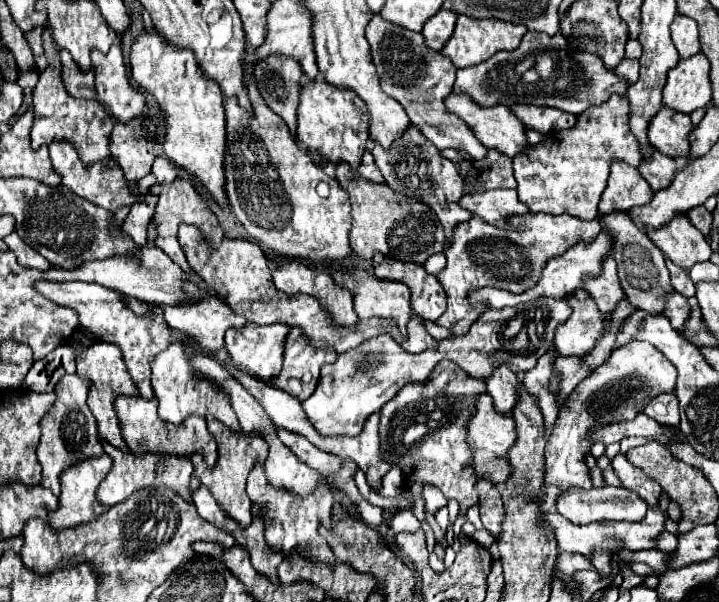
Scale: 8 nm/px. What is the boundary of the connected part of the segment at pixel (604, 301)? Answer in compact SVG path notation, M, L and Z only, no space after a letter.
M606 255L606 259L602 259L602 271L598 275L586 275L584 289L596 301L596 305L602 311L604 317L624 297L624 291L620 287L618 275L616 275L616 263L614 263L612 255Z

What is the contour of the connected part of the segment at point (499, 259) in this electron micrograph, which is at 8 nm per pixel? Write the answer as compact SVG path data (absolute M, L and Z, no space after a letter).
M546 213L516 215L508 217L506 223L508 229L500 229L490 223L484 223L474 215L470 223L460 223L454 229L454 241L444 251L448 263L436 275L448 297L448 309L442 313L442 317L438 317L436 323L450 329L454 335L464 335L470 325L486 311L486 307L470 307L470 299L466 299L468 291L482 287L498 287L510 293L522 293L534 287L534 283L538 283L542 267L546 267L552 257L562 255L580 241L590 245L602 229L598 219L584 221L572 215L554 217Z

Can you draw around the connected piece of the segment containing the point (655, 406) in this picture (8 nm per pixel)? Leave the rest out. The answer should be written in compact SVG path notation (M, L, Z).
M656 395L656 399L650 399L650 403L646 403L646 407L642 407L642 413L658 419L658 423L664 425L676 425L680 423L680 411L678 407L678 399L676 395Z

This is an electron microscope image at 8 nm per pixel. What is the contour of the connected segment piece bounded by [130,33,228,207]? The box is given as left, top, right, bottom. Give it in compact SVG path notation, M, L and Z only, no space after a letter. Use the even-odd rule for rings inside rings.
M144 33L136 39L130 53L130 67L132 81L144 93L152 95L164 113L166 157L188 175L196 177L220 207L228 207L224 187L226 175L222 169L226 149L226 109L220 87L200 73L198 63L190 51L166 45L158 33Z

